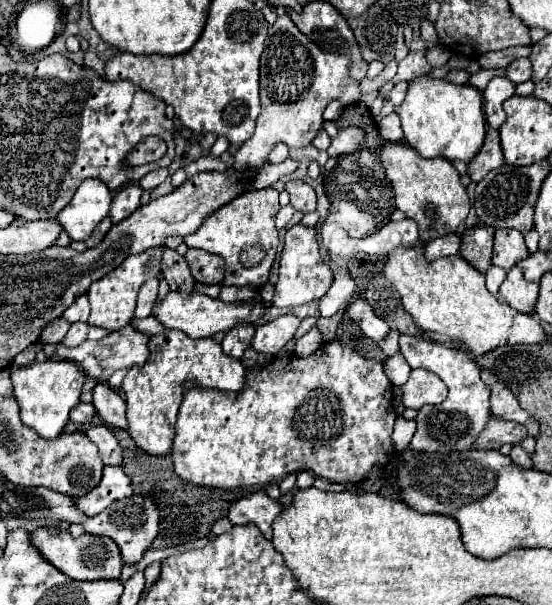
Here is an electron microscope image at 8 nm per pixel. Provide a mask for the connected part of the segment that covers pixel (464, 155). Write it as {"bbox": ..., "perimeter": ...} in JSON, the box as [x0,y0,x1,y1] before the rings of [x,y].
{"bbox":[396,73,486,161],"perimeter":[[[428,73],[408,83],[402,105],[396,107],[402,119],[404,141],[422,157],[444,157],[448,161],[470,161],[484,143],[486,119],[482,111],[482,95],[472,85],[456,85],[444,79],[434,79]]]}

